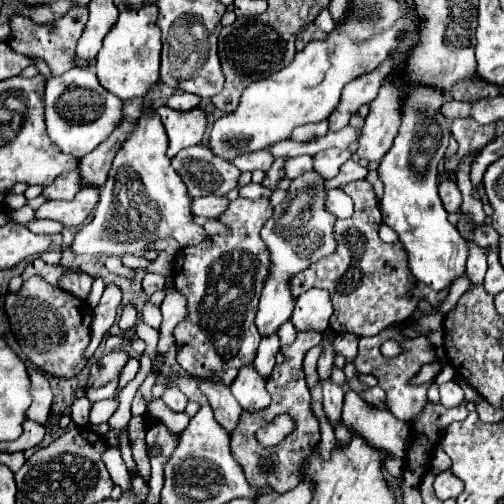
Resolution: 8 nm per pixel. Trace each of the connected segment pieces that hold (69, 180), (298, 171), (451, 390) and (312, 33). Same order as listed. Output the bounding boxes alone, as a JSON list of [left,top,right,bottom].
[[44,169,82,199],[284,155,314,179],[440,381,464,407],[296,23,326,51]]

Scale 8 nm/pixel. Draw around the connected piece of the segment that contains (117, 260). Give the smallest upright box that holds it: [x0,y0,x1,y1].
[105,256,136,279]

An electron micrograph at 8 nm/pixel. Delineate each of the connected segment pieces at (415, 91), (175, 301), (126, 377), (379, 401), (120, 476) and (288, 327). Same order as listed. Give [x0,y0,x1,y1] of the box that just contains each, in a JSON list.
[[378,87,468,293],[158,285,188,353],[118,357,140,393],[362,387,388,409],[104,447,131,492],[278,321,296,345]]

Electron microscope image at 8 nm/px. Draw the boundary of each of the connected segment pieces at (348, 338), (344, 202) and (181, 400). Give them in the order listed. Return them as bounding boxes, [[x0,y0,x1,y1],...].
[[334,333,358,363],[326,189,352,219],[162,387,188,411]]

